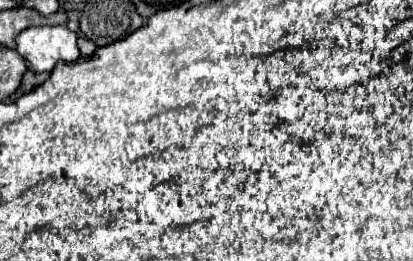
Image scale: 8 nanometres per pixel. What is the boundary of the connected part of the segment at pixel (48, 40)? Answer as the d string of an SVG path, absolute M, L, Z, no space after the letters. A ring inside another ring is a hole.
M64 25L30 27L16 39L16 51L32 71L52 71L58 61L76 61L80 57L76 33Z

